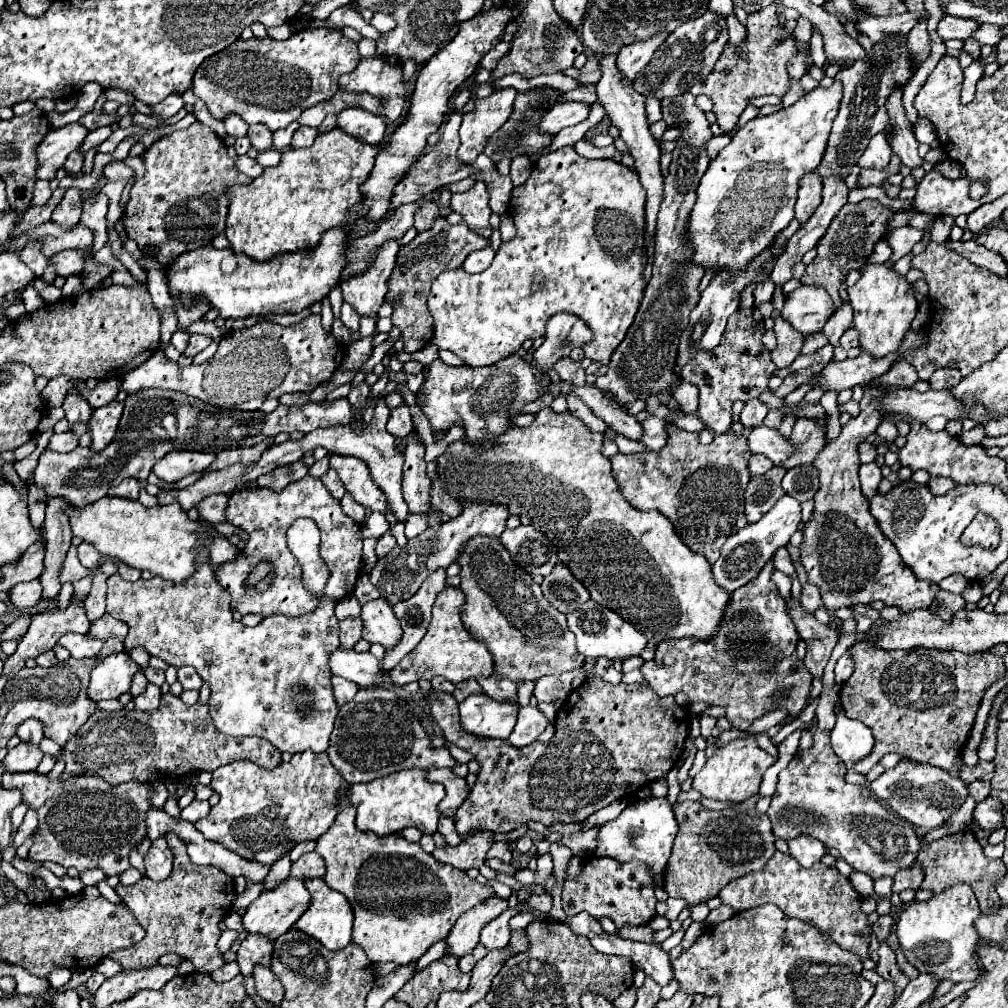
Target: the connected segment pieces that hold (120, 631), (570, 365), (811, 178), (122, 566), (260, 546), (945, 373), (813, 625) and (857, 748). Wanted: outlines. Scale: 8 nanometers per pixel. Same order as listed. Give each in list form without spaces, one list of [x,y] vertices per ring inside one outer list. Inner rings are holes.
[[[104,615],[100,619],[96,619],[96,623],[90,623],[90,631],[86,633],[90,639],[108,639],[108,637],[118,637],[120,641],[126,639],[126,633],[128,633],[128,625],[126,623],[120,623],[118,619],[110,617],[110,615]]]
[[[564,357],[554,365],[554,369],[560,373],[562,381],[568,381],[568,383],[572,383],[576,387],[590,387],[586,383],[586,371],[582,369],[580,361],[572,361],[570,357]]]
[[[808,171],[800,179],[800,191],[796,199],[796,219],[800,223],[806,223],[816,211],[816,207],[820,205],[820,199],[822,199],[820,175],[816,175],[816,171]]]
[[[116,559],[114,563],[116,563],[116,567],[118,567],[118,575],[120,575],[122,579],[126,579],[126,581],[138,581],[138,579],[140,579],[140,571],[138,571],[138,569],[128,567],[126,563],[118,563],[118,559]]]
[[[306,475],[304,479],[290,483],[280,493],[276,493],[272,489],[256,487],[250,493],[242,491],[242,493],[234,493],[230,497],[228,521],[232,525],[238,525],[248,531],[248,543],[246,543],[246,549],[242,551],[242,555],[236,561],[226,563],[214,571],[218,583],[224,589],[228,589],[232,595],[232,609],[240,611],[242,615],[258,613],[262,617],[270,617],[270,615],[282,613],[282,615],[290,615],[290,617],[300,617],[300,615],[312,613],[318,607],[318,599],[302,587],[302,581],[300,581],[302,569],[286,545],[286,531],[292,525],[292,521],[296,521],[300,517],[310,517],[318,525],[320,535],[322,535],[320,555],[330,569],[330,579],[326,583],[324,595],[328,599],[336,599],[336,601],[344,599],[346,595],[352,595],[356,581],[360,577],[360,569],[362,569],[360,525],[342,511],[342,505],[338,499],[332,499],[332,495],[328,495],[328,489],[322,485],[320,479]],[[262,559],[268,559],[272,563],[272,571],[276,573],[274,583],[262,595],[258,595],[252,589],[244,591],[244,583],[246,583],[248,575],[252,573],[256,563]]]
[[[942,367],[942,369],[936,369],[934,375],[930,377],[930,387],[936,389],[936,391],[942,391],[942,389],[954,387],[960,379],[962,379],[960,369],[956,369],[956,367]]]
[[[794,599],[788,603],[788,613],[790,617],[794,619],[796,623],[796,629],[798,629],[798,635],[806,641],[808,645],[808,653],[804,657],[804,665],[806,669],[818,677],[822,675],[828,659],[830,659],[830,653],[834,649],[834,645],[838,643],[838,637],[840,633],[834,629],[834,627],[828,627],[828,625],[822,625],[814,619],[814,615],[806,613],[800,603],[796,603]]]
[[[836,709],[836,725],[832,729],[832,749],[850,769],[858,759],[866,757],[874,747],[874,735],[870,727],[860,721],[848,719],[840,709]]]

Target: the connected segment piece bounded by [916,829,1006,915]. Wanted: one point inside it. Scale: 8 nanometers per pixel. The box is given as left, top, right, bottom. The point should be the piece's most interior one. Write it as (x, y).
(958, 858)

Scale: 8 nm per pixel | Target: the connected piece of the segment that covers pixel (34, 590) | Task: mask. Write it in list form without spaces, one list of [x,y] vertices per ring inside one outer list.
[[[40,579],[28,581],[28,583],[20,583],[16,587],[12,587],[10,591],[10,599],[16,605],[16,609],[24,611],[28,607],[34,607],[42,597],[42,587],[40,587]]]

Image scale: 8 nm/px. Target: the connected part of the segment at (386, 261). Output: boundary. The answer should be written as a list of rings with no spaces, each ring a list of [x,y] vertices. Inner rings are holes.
[[[390,239],[384,243],[384,247],[378,247],[372,253],[374,257],[368,265],[368,271],[352,275],[352,279],[344,279],[340,283],[344,301],[348,301],[360,315],[376,317],[380,305],[384,303],[384,295],[388,291],[386,279],[394,269],[398,243],[400,239]]]

